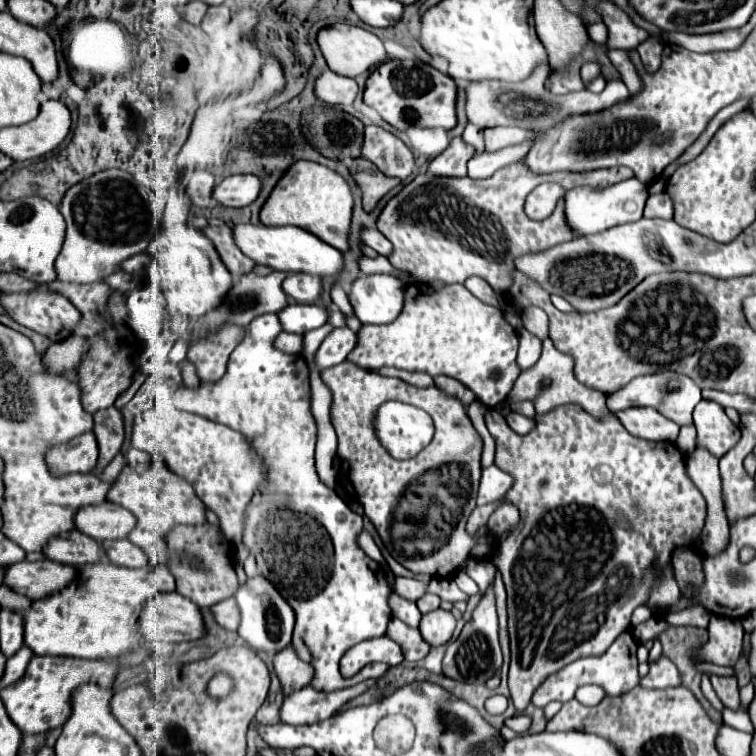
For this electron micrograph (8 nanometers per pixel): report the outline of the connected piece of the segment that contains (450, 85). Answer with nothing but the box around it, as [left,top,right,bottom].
[365,60,455,130]

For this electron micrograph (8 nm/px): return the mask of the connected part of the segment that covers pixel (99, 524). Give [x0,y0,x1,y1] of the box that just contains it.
[75,502,137,542]

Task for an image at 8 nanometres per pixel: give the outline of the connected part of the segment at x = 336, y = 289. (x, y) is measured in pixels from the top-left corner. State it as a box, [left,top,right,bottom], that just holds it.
[331,284,353,314]

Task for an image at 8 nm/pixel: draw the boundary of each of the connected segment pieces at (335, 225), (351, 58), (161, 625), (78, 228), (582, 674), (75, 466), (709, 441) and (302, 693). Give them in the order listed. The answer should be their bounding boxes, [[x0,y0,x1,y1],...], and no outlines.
[[261,162,353,252],[317,24,387,78],[139,592,207,642],[55,170,163,284],[533,632,639,708],[47,432,97,474],[693,399,741,458],[279,682,375,726]]

